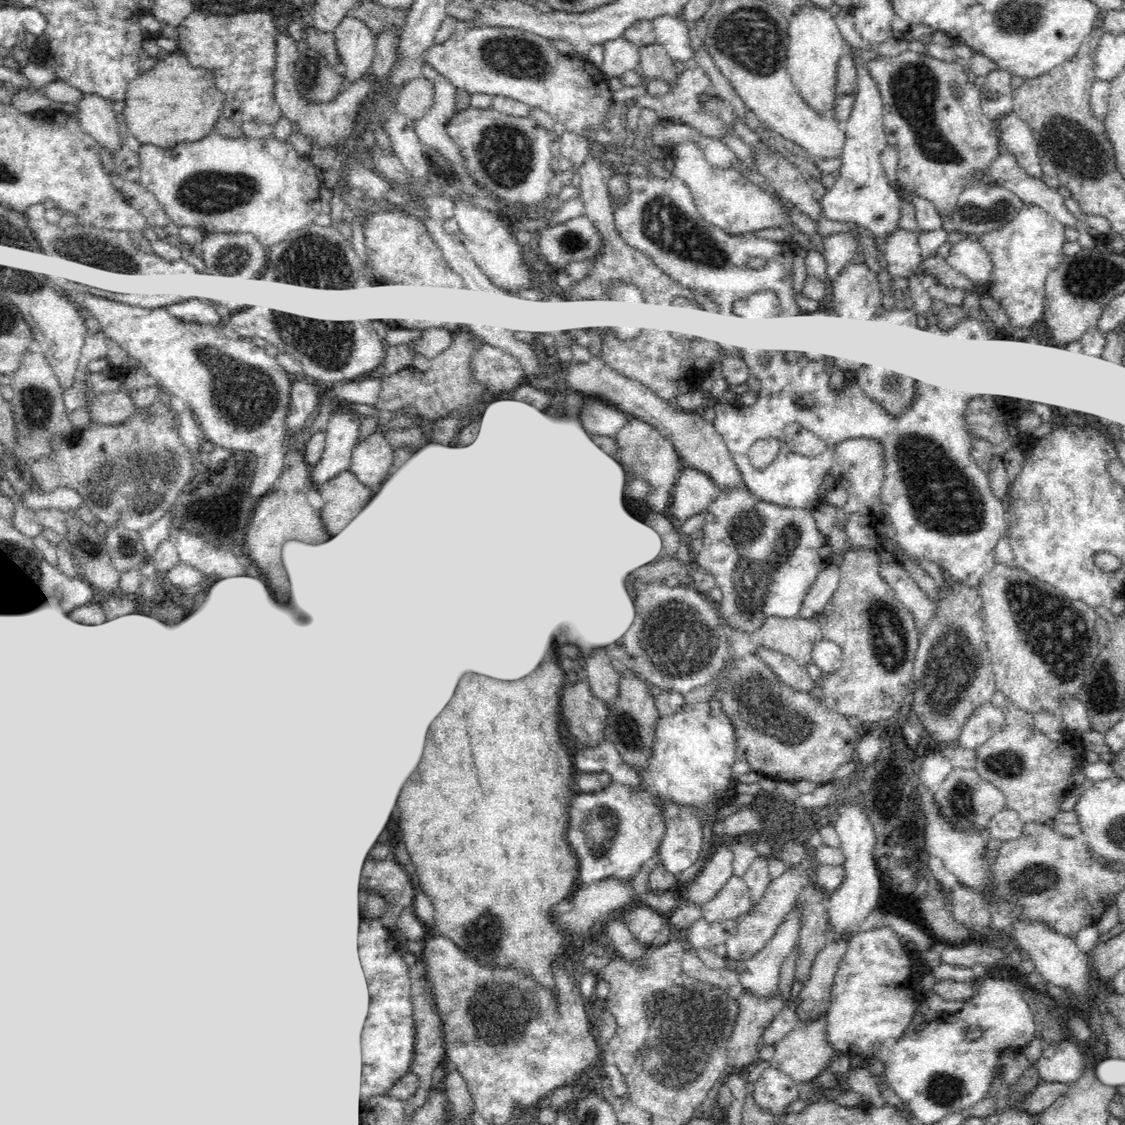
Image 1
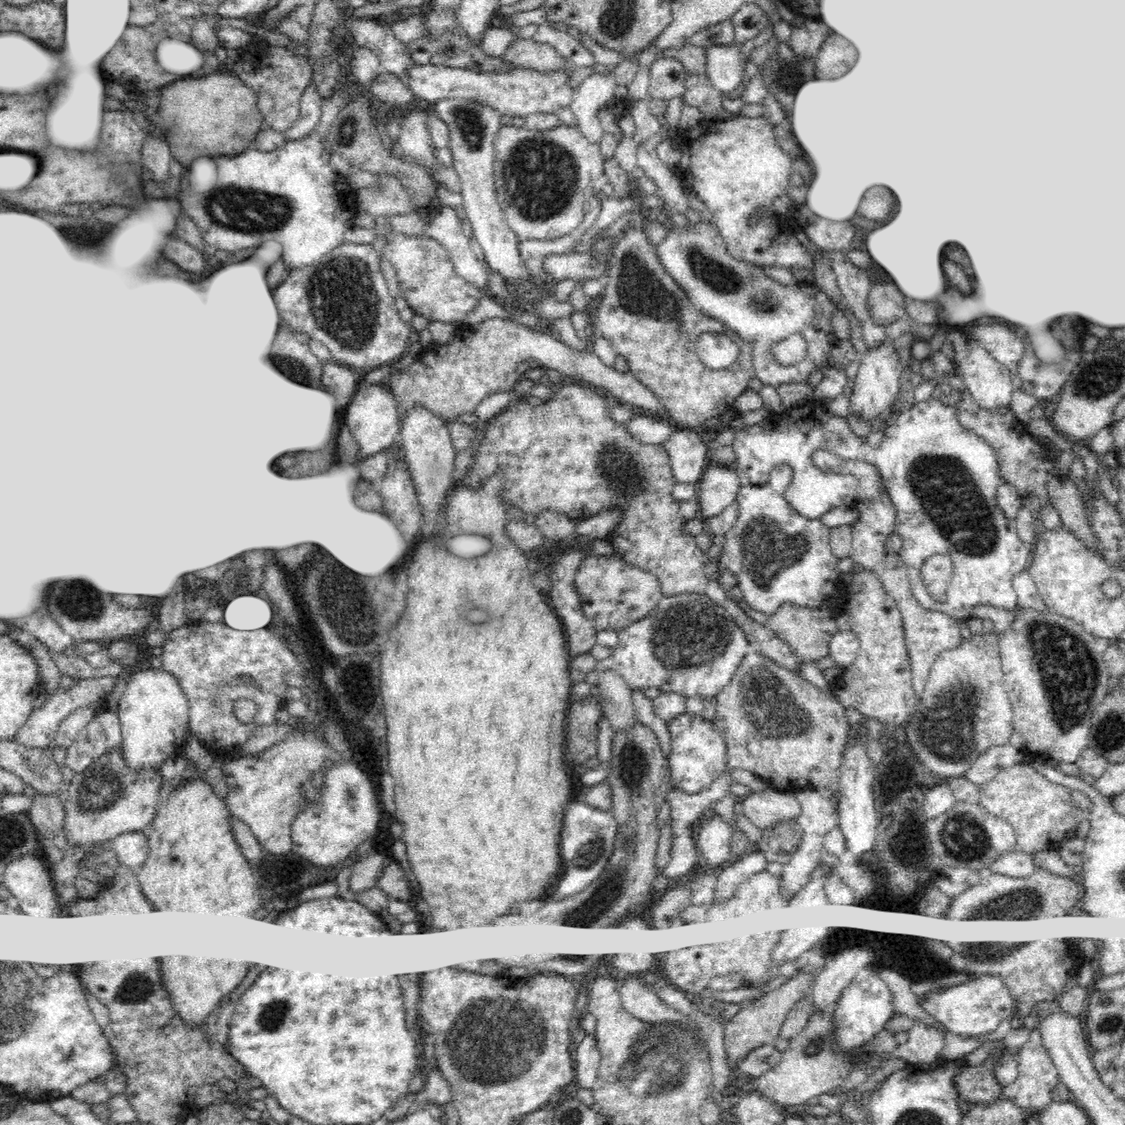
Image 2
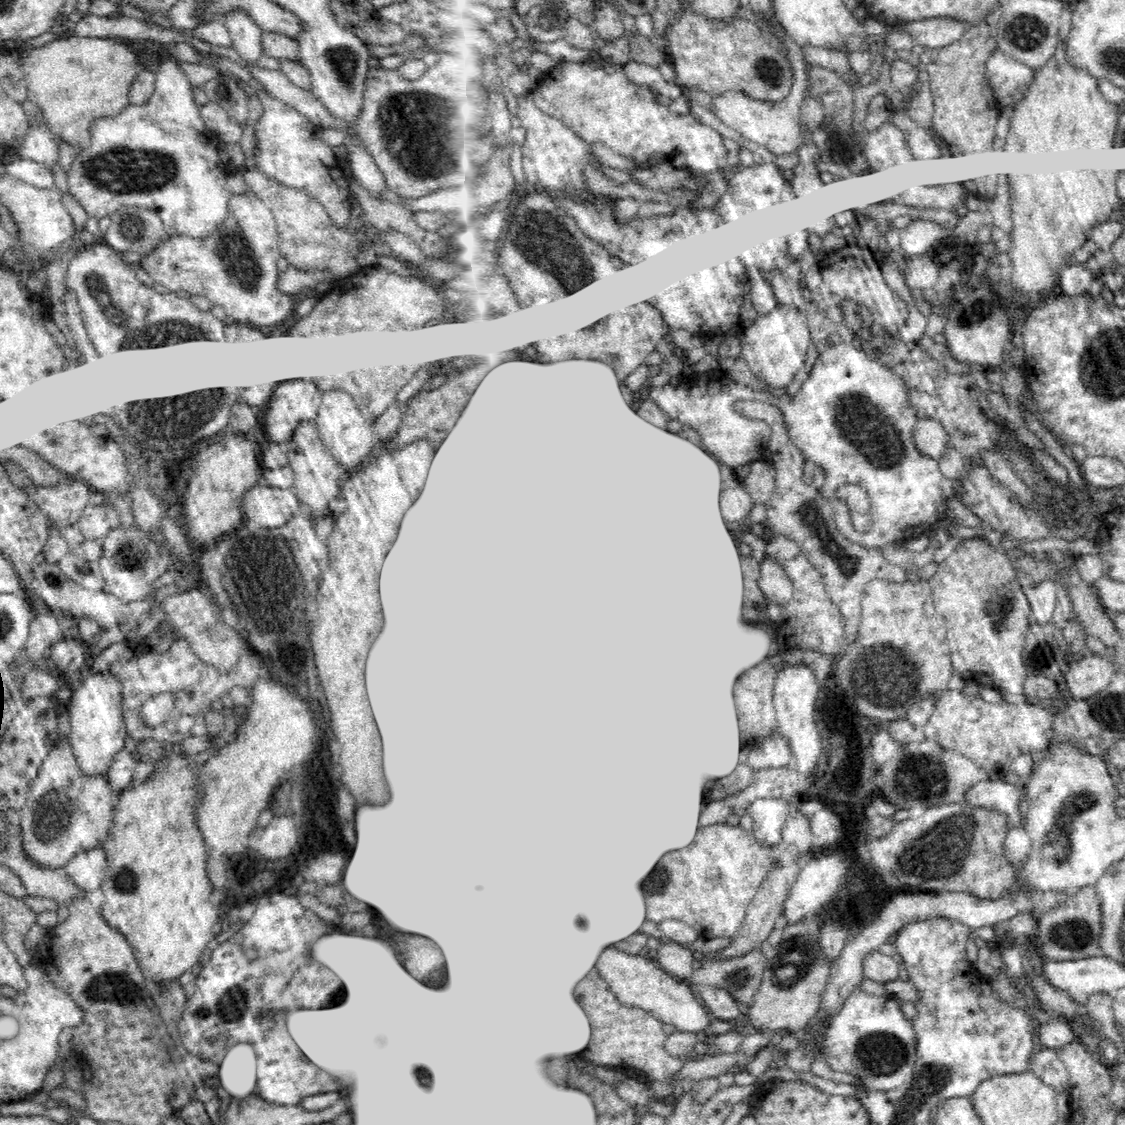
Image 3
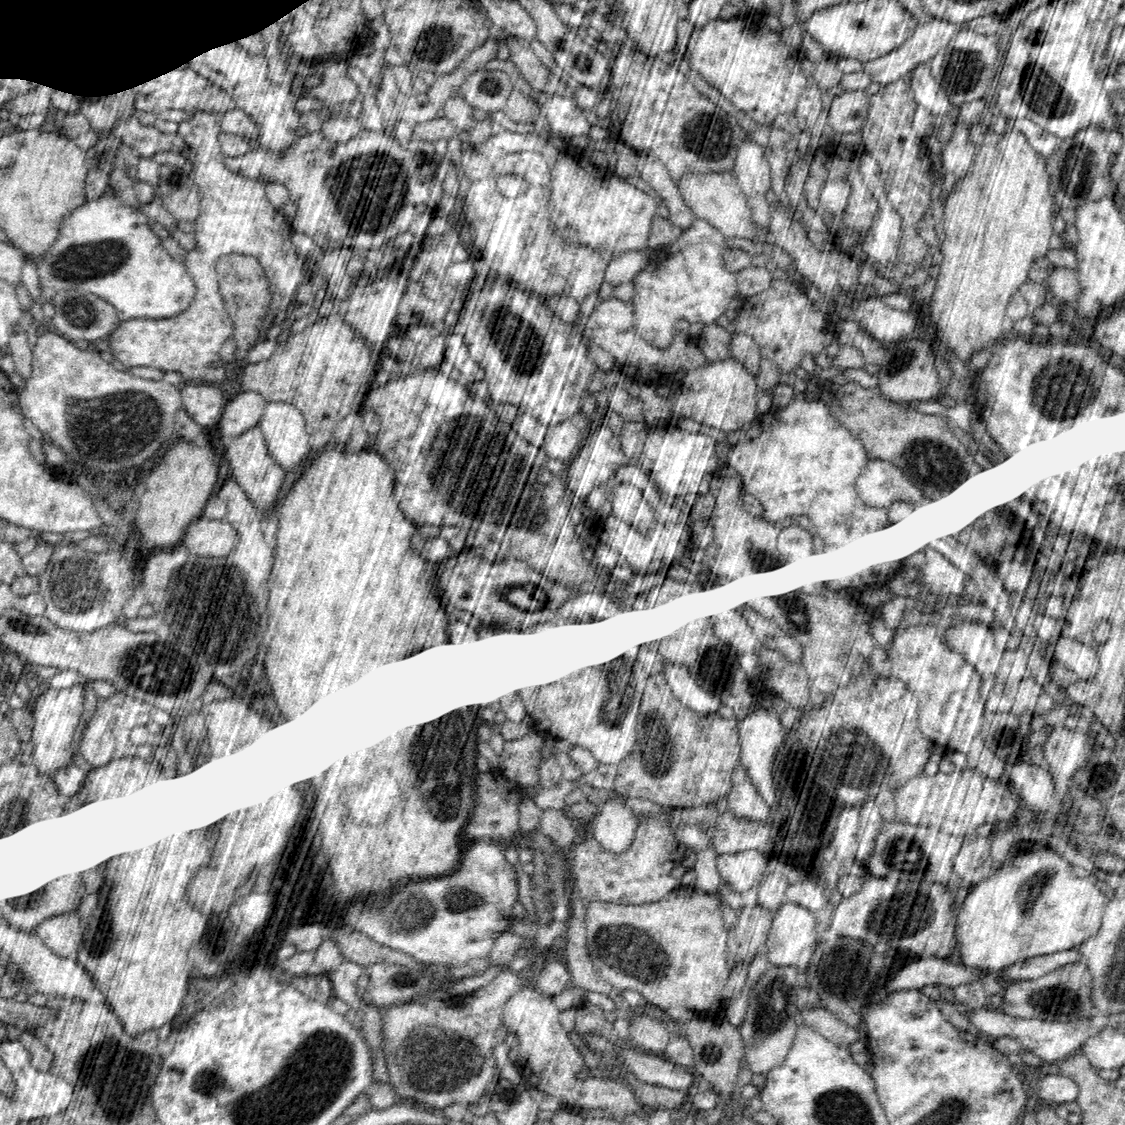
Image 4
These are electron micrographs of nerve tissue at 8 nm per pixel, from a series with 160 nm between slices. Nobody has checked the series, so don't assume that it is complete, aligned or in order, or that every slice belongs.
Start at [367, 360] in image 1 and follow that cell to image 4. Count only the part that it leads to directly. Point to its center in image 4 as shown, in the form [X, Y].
[236, 219]

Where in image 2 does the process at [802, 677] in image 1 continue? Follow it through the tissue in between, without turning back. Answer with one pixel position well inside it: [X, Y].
[570, 457]

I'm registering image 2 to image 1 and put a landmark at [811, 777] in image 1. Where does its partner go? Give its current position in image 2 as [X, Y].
[812, 774]

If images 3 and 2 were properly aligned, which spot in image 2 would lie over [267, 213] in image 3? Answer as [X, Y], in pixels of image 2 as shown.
[383, 260]

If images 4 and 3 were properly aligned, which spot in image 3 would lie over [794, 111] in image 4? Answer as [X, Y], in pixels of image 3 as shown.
[855, 62]

